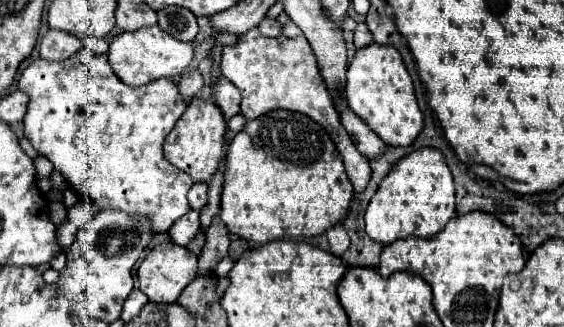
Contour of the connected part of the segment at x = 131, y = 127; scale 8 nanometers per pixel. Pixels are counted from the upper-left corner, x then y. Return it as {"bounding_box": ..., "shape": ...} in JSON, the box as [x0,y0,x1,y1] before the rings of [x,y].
{"bounding_box":[19,48,193,232],"shape":[[[81,48],[75,58],[63,62],[39,58],[29,64],[19,78],[19,90],[31,98],[23,118],[25,136],[39,156],[49,158],[53,168],[61,172],[79,194],[89,194],[97,208],[121,208],[131,216],[147,216],[155,232],[167,232],[177,218],[191,210],[187,192],[193,180],[163,156],[163,142],[187,108],[187,100],[181,98],[175,82],[159,78],[145,86],[131,88],[115,76],[107,56],[93,56],[87,48]]]}

